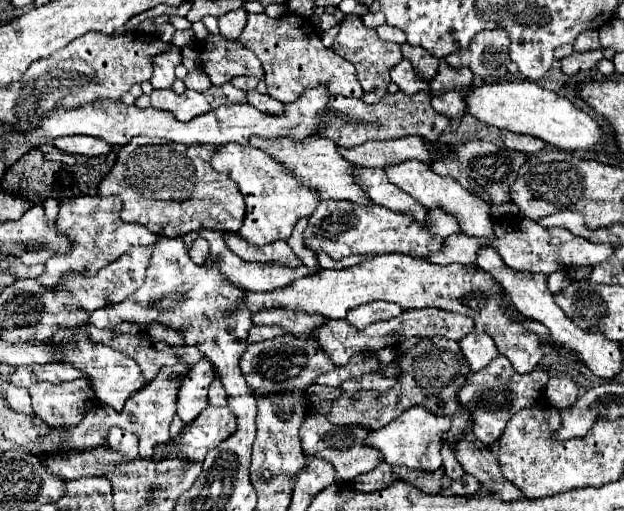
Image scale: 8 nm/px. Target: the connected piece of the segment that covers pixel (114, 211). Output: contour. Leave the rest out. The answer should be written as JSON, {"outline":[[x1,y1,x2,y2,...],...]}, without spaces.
{"outline":[[81,196,75,200,69,200,61,206,59,218,57,218,57,230,69,240,69,250,61,256,53,254,47,260,47,270,39,276,39,282,43,286,55,286,59,282,61,274,65,272,81,272,81,274,95,274,99,268,107,266,109,262,115,262,121,254,125,254,131,246,147,246,159,240,157,234,151,234,145,226,139,224,127,224,119,218,121,212,121,200,111,198,97,198,97,196]]}

